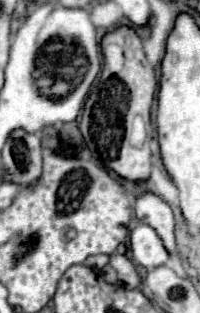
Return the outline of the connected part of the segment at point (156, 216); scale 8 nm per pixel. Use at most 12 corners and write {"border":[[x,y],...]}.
{"border":[[154,193],[134,201],[140,223],[150,225],[176,255],[174,215]]}

